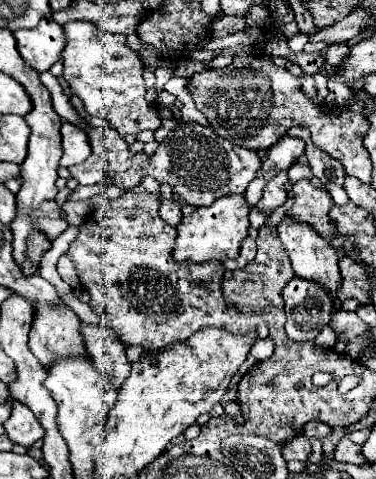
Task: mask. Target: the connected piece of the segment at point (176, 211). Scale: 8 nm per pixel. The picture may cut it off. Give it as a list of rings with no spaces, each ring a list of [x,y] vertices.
[[[160,185],[160,201],[162,201],[162,207],[160,207],[160,217],[168,223],[168,225],[172,225],[172,227],[176,227],[180,221],[182,221],[182,211],[180,211],[180,205],[172,199],[172,189],[166,185]]]

